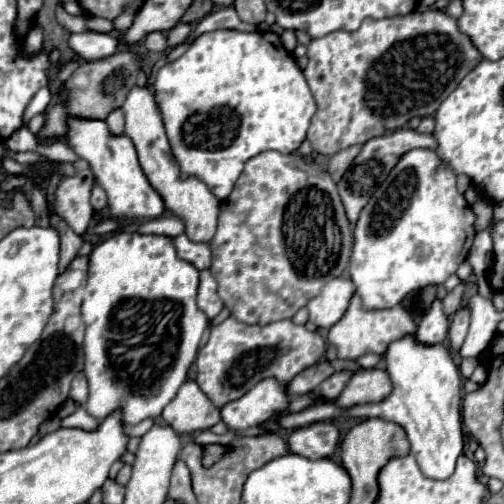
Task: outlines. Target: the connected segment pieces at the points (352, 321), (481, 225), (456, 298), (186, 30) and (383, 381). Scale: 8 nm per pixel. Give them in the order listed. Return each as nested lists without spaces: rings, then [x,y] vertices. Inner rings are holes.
[[[355,294],[349,302],[347,312],[343,314],[343,318],[333,324],[329,328],[329,344],[333,344],[339,352],[339,358],[343,360],[355,360],[357,356],[365,354],[365,352],[373,352],[373,354],[383,354],[389,346],[389,342],[405,336],[405,334],[415,334],[417,326],[411,318],[411,314],[401,306],[393,306],[393,308],[385,308],[385,310],[365,310],[361,304],[359,294]]]
[[[477,200],[473,206],[473,212],[475,212],[475,216],[477,216],[477,222],[475,222],[475,228],[477,228],[477,232],[479,230],[485,230],[487,226],[489,226],[489,222],[491,222],[491,218],[493,218],[493,210],[491,210],[491,204],[487,202],[487,200]]]
[[[459,284],[455,290],[451,290],[451,292],[443,298],[443,308],[445,308],[445,314],[447,314],[447,316],[451,316],[451,314],[455,314],[455,312],[459,310],[465,288],[467,288],[465,284]]]
[[[177,24],[177,26],[169,32],[169,36],[167,36],[169,46],[171,46],[171,48],[175,48],[177,44],[185,42],[185,38],[187,38],[189,34],[191,34],[191,26],[189,26],[189,24]]]
[[[367,368],[359,370],[345,390],[337,398],[337,406],[349,408],[355,404],[369,404],[369,402],[381,402],[385,400],[393,390],[391,378],[387,370],[381,368]]]

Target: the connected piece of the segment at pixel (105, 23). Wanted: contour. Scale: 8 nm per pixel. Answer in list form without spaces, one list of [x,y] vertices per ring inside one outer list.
[[[87,18],[87,28],[93,32],[101,32],[101,34],[111,34],[115,30],[113,22],[105,18]]]

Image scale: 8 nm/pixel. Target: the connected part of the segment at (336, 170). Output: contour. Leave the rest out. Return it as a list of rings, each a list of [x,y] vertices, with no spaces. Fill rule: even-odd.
[[[355,144],[355,146],[349,146],[341,152],[337,152],[331,160],[329,160],[329,166],[327,166],[327,172],[333,176],[333,180],[341,180],[341,176],[345,174],[345,170],[349,168],[349,164],[353,162],[353,158],[359,154],[361,150],[361,144]]]

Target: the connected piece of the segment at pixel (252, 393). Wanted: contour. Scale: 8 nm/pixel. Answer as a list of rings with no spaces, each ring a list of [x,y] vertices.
[[[261,380],[245,396],[225,404],[221,408],[221,418],[229,430],[247,430],[283,410],[287,402],[285,384],[277,384],[277,380]]]

